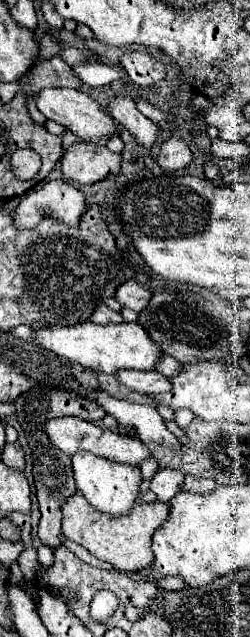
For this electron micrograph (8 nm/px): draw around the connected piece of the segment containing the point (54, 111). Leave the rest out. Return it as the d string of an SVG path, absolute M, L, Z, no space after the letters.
M43 88L37 94L37 110L45 114L47 120L55 120L61 126L65 126L69 132L77 134L79 140L91 140L91 138L105 138L119 134L119 128L115 122L99 108L99 104L81 90L67 90L67 88Z

